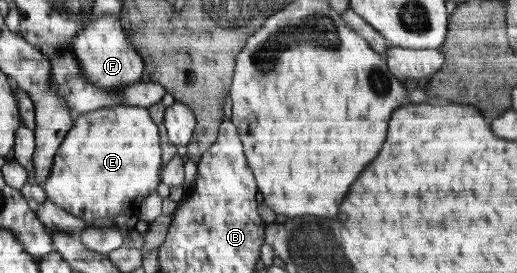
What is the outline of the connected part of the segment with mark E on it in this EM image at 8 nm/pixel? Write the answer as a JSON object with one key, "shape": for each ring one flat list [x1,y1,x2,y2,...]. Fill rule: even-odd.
{"shape":[[106,106,75,118,72,130,65,136,43,190,46,198,71,216,87,223,100,217,116,217,116,213,134,213,146,197,156,193,160,183,162,149,158,125,148,108]]}

